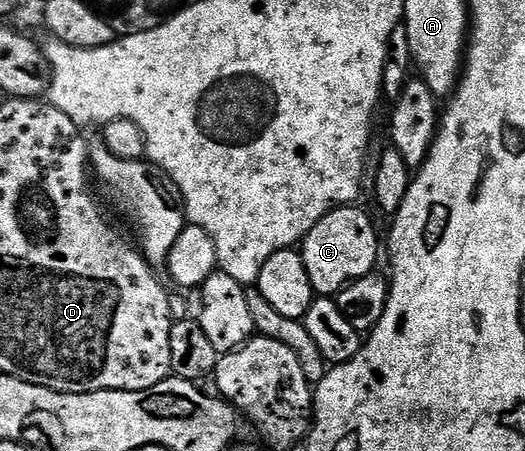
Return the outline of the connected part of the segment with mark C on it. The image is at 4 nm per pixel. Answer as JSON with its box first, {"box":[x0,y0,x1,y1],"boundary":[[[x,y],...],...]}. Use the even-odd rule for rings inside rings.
{"box":[299,204,382,296],"boundary":[[[349,204],[347,206],[337,206],[335,210],[330,210],[322,220],[310,228],[310,232],[302,240],[299,247],[302,260],[306,264],[306,276],[310,276],[310,284],[313,291],[320,296],[335,296],[348,285],[349,282],[358,280],[366,274],[371,274],[377,269],[376,253],[381,253],[382,246],[376,243],[376,226],[368,219],[368,214],[364,210],[359,210],[359,205]]]}

